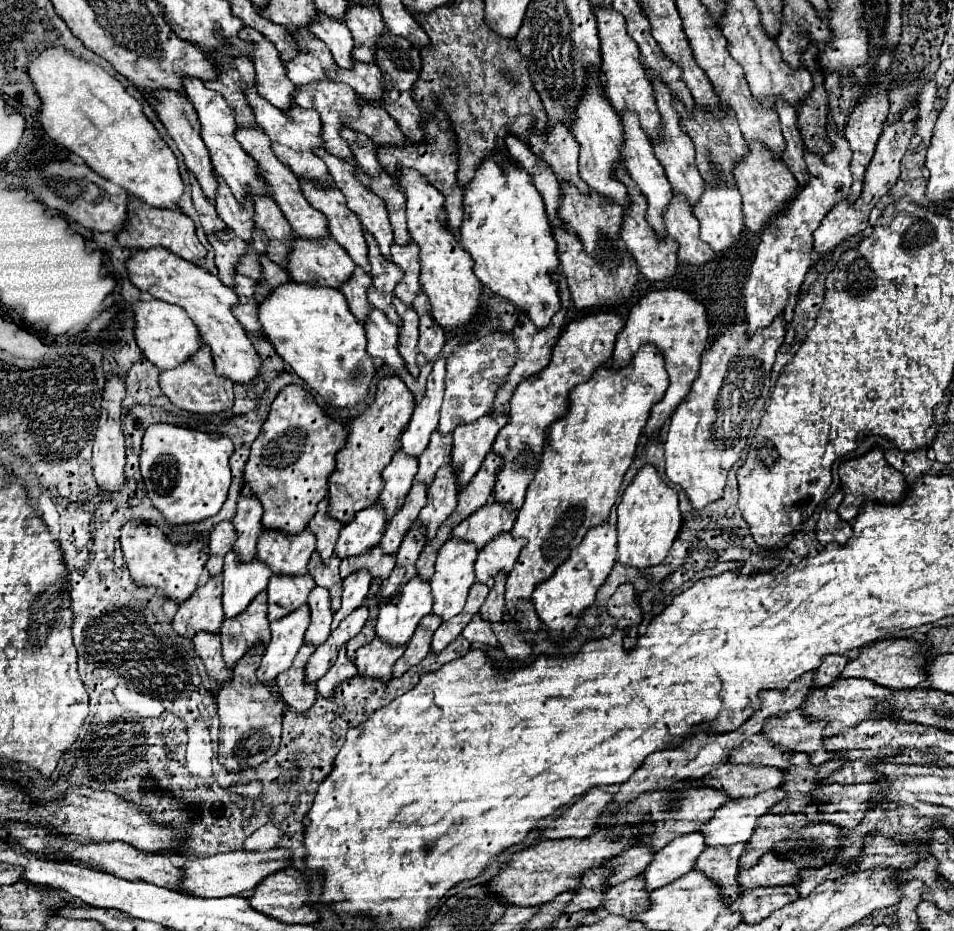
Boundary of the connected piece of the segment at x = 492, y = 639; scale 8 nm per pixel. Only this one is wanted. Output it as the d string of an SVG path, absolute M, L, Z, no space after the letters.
M479 615L475 619L471 619L471 623L463 629L461 633L467 641L479 641L481 645L489 645L489 647L496 648L499 643L491 629L491 623L487 623L485 619L481 619Z

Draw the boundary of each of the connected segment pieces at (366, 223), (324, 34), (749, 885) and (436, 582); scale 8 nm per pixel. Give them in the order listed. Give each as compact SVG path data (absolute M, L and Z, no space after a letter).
M315 149L317 155L327 163L331 175L335 175L337 189L343 191L347 205L359 215L363 227L377 239L379 249L387 261L391 261L389 247L393 245L393 227L389 223L389 213L385 209L385 201L379 199L375 193L365 189L355 175L351 175L351 167L341 159L335 159L325 149Z
M319 15L319 19L309 27L309 31L329 47L335 63L341 69L353 67L353 55L351 55L353 37L343 21L335 21L335 19L327 19L325 15Z
M765 853L755 867L749 871L739 871L739 885L741 889L755 889L765 885L791 885L799 879L799 867L795 861L785 859L779 853Z
M449 539L441 547L441 551L437 555L437 563L435 563L435 575L431 577L431 593L433 593L433 613L437 617L441 617L443 621L461 613L467 593L469 593L471 585L475 583L475 573L473 573L475 557L477 557L477 549L473 543Z

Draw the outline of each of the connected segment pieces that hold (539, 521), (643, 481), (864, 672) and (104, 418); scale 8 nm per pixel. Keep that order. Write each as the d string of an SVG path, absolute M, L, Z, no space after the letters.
M641 347L635 355L635 363L623 371L599 367L587 383L571 391L569 413L553 421L547 429L543 459L511 531L515 539L529 539L505 585L507 611L511 617L515 615L517 601L531 601L535 585L555 573L591 527L609 519L623 475L633 463L635 447L649 411L665 395L669 385L663 357L655 347Z
M645 465L643 469L639 469L633 483L625 489L621 503L617 505L617 531L619 531L617 563L635 569L647 569L663 563L679 533L679 527L681 527L681 513L677 491L659 479L655 467Z
M885 639L885 641L877 641L875 645L863 647L861 653L857 655L857 659L851 659L841 677L859 677L859 679L869 679L875 681L877 685L889 687L889 689L913 689L919 683L923 683L923 671L919 671L919 663L923 663L925 657L925 645L917 643L917 641L907 641L907 639Z
M119 377L107 379L103 401L101 401L101 415L99 425L93 441L93 477L101 491L105 493L119 493L125 485L125 437L121 429L121 403L125 397L125 383Z

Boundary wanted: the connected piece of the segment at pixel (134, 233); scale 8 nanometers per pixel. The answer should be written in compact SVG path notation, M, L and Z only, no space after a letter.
M131 197L129 199L129 219L125 229L117 233L117 241L121 247L127 247L131 251L141 251L141 249L151 249L155 245L161 245L169 249L171 253L177 253L179 257L191 261L191 263L203 263L207 251L199 243L195 235L195 225L193 221L183 214L180 209L159 209L149 207L143 201Z

